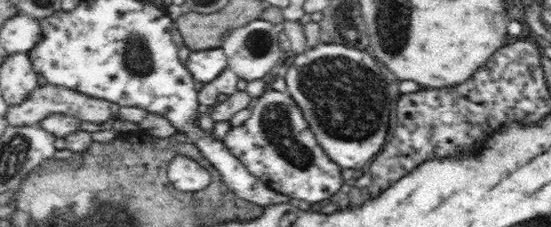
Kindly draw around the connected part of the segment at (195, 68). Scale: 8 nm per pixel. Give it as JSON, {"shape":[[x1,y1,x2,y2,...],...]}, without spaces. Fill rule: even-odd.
{"shape":[[221,47,206,51,191,51,185,63,194,80,211,83,228,67,227,56]]}

